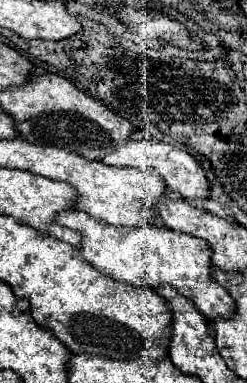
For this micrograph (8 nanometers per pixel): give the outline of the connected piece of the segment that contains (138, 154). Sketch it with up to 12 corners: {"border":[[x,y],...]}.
{"border":[[129,140],[109,166],[155,168],[183,198],[209,198],[201,164],[185,150]]}

